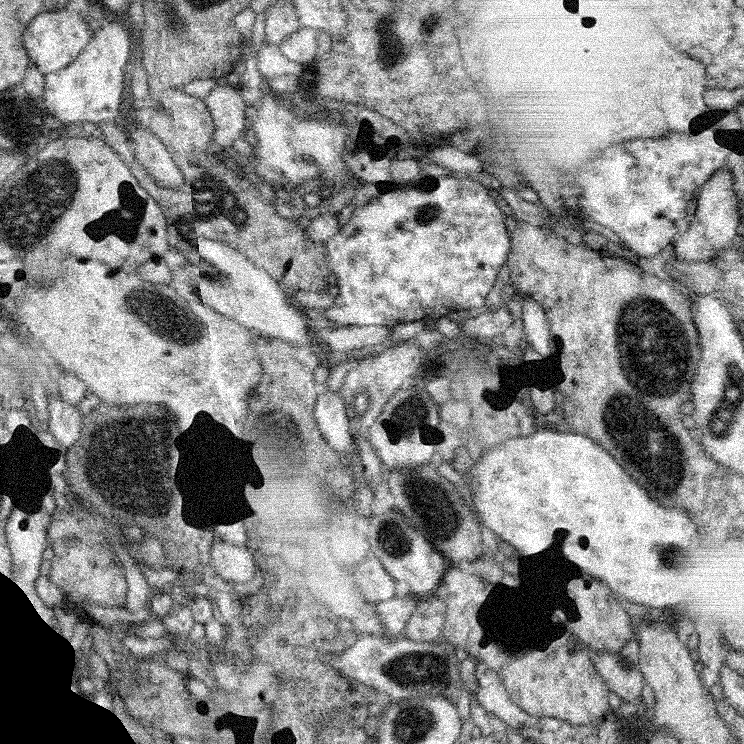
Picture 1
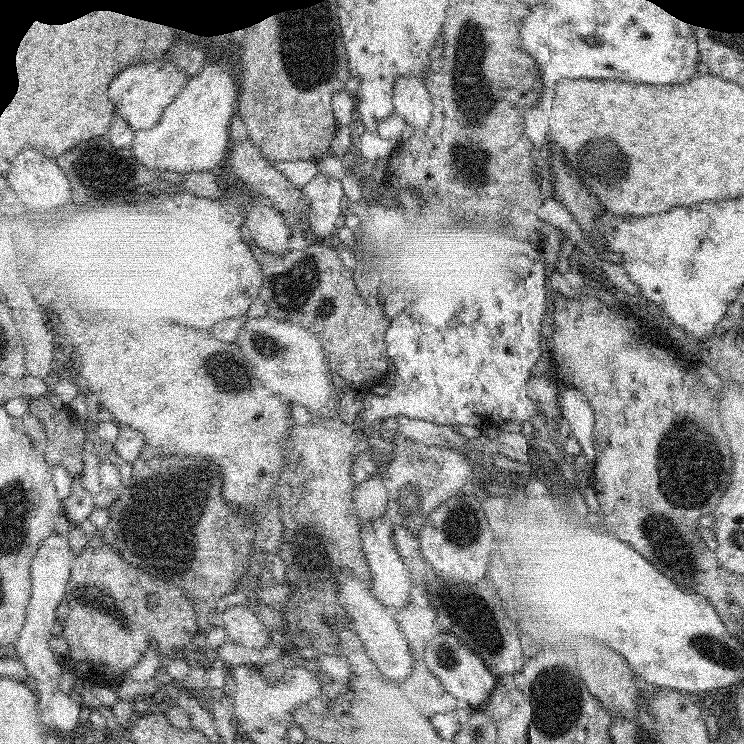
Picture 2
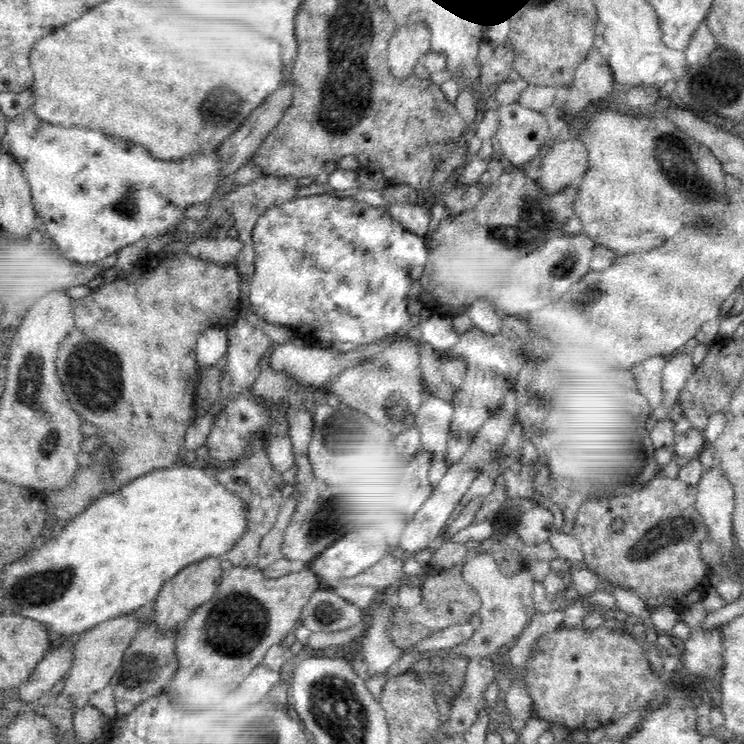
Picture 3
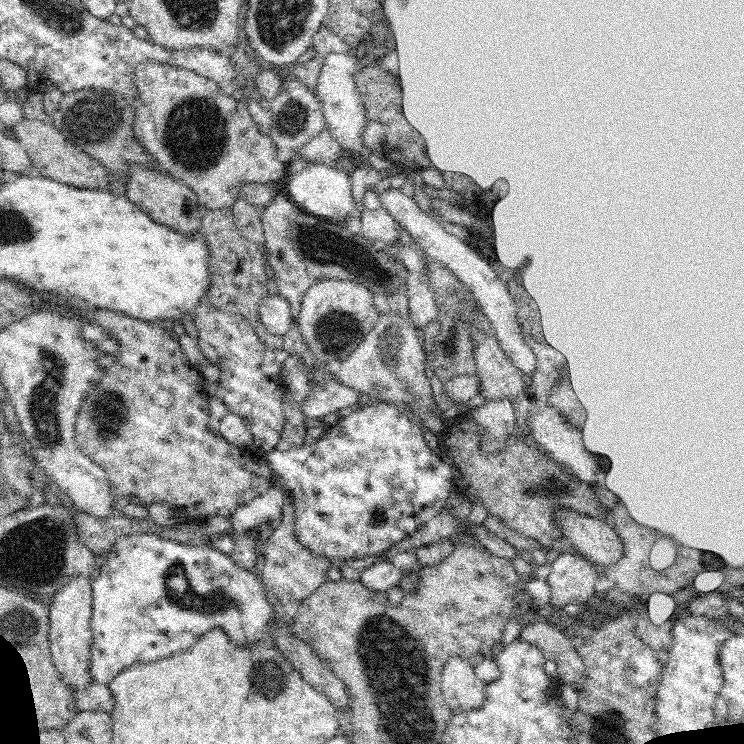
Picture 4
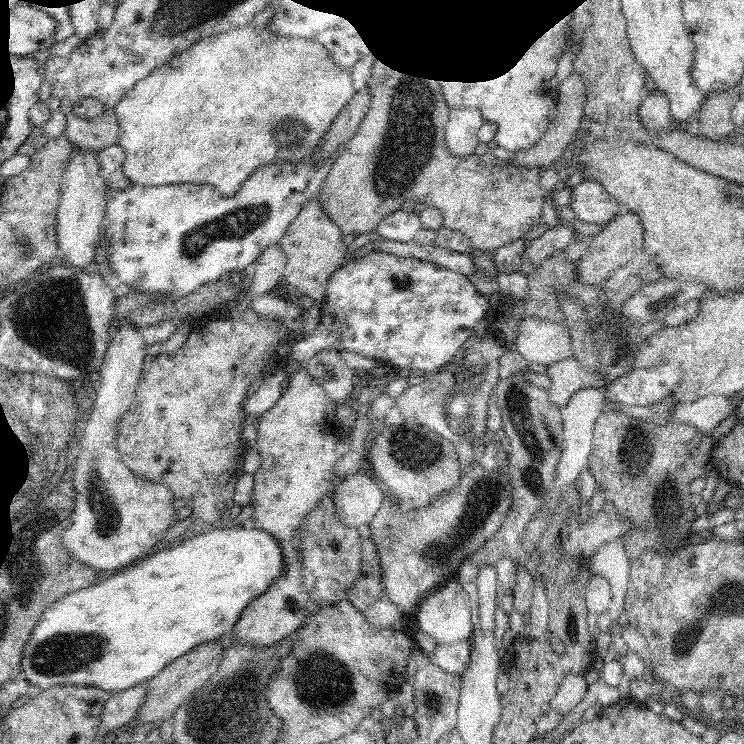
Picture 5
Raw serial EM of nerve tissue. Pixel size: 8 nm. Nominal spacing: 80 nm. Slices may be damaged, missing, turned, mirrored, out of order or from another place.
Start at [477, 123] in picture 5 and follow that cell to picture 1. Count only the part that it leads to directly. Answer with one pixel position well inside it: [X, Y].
[319, 8]

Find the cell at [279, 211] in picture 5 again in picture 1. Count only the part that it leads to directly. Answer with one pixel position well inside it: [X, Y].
[639, 188]

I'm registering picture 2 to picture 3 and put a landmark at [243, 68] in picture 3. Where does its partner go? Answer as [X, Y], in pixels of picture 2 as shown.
[589, 110]

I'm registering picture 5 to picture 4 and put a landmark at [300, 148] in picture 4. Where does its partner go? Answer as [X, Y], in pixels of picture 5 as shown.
[434, 672]

